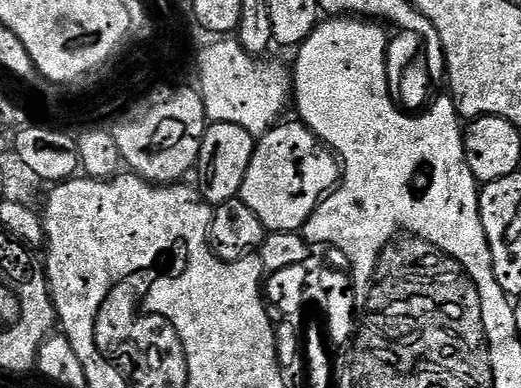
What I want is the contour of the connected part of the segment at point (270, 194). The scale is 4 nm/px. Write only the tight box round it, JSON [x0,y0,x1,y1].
[241,121,340,232]

